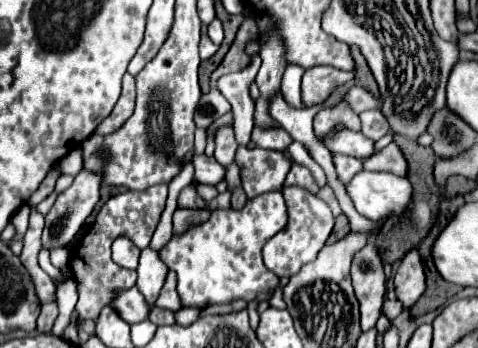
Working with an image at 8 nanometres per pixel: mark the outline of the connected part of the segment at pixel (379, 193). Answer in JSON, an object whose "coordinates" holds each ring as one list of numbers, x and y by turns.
{"coordinates":[[362,170,346,186,356,210,376,222,392,216,402,218,412,202,412,184,408,178,400,178,390,172,366,172]]}

